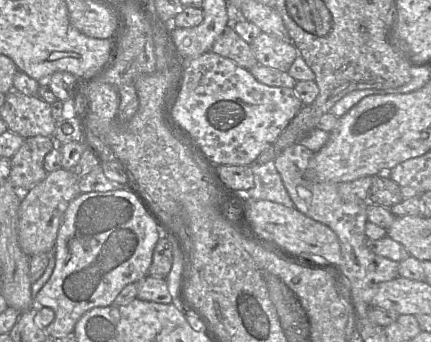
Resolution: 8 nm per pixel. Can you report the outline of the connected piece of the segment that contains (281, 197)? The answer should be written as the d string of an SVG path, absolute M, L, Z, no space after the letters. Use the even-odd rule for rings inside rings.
M273 160L250 166L254 175L254 186L244 192L247 198L268 200L286 207L295 207Z

